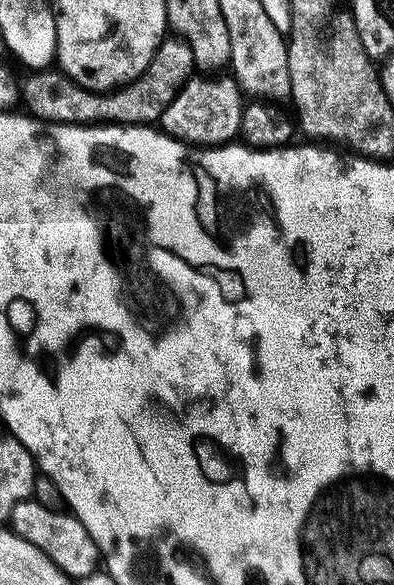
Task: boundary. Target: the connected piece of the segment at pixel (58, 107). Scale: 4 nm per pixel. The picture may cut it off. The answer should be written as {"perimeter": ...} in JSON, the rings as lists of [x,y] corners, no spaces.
{"perimeter":[[[166,38],[155,50],[153,61],[147,66],[147,70],[137,80],[129,84],[123,84],[119,88],[107,92],[92,92],[90,88],[79,86],[60,70],[33,70],[28,73],[29,77],[20,81],[21,98],[20,103],[25,104],[24,111],[28,115],[44,120],[50,124],[83,124],[92,126],[94,124],[139,124],[142,126],[153,126],[160,121],[163,110],[175,102],[175,94],[188,82],[190,76],[194,75],[195,65],[193,54],[188,41],[182,38]]]}

